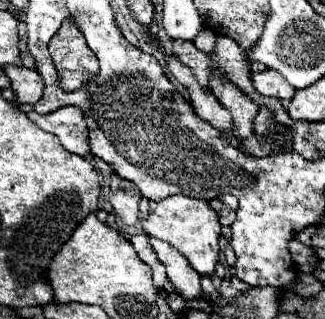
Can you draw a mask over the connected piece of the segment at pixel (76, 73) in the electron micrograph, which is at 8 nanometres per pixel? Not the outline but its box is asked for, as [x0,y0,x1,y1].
[48,19,98,91]

